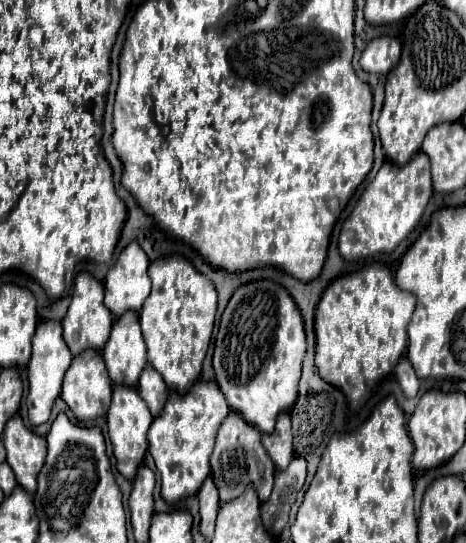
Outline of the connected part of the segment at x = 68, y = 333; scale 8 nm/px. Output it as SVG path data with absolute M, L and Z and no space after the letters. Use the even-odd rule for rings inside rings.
M79 274L75 278L73 298L71 298L67 316L63 320L63 338L65 338L71 354L79 356L85 350L103 350L103 346L107 344L107 338L111 334L111 326L113 326L113 316L103 306L103 282L95 280L91 274Z

